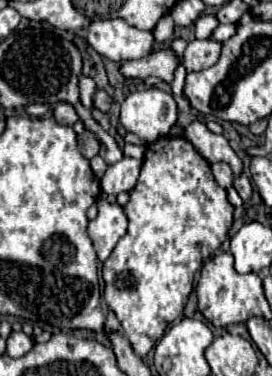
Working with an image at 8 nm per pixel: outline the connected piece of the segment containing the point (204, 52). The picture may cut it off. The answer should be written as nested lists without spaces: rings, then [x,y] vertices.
[[[204,39],[204,41],[192,41],[188,43],[186,51],[184,51],[184,67],[188,73],[192,71],[202,71],[208,69],[210,65],[214,65],[218,61],[220,55],[220,43],[212,41],[212,39]]]

